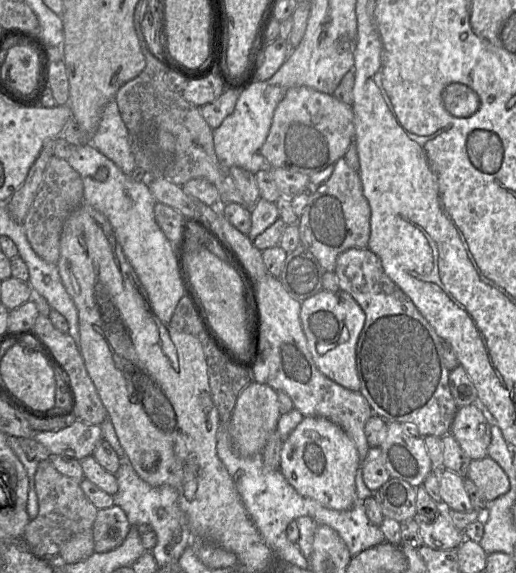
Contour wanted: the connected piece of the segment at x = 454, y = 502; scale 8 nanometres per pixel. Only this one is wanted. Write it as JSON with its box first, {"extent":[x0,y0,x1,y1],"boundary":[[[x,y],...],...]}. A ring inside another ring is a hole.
{"extent":[439,469,474,512],"boundary":[[[443,469],[439,474],[439,487],[445,507],[459,512],[470,512],[474,509],[464,488],[463,477]]]}

